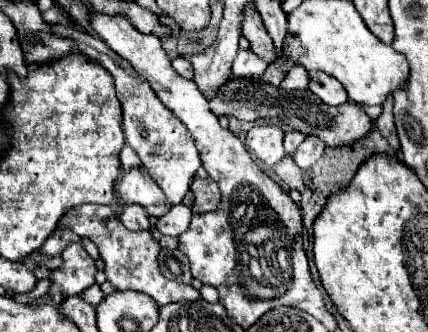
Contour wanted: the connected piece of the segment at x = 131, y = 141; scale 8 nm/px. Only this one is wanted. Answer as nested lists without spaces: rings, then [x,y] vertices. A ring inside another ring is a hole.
[[[52,25],[52,31],[58,37],[72,37],[86,57],[98,61],[114,77],[118,101],[122,103],[122,117],[124,117],[122,129],[124,129],[126,143],[138,153],[144,169],[148,171],[148,175],[152,175],[152,179],[156,179],[156,185],[164,191],[168,203],[170,205],[182,203],[184,195],[188,193],[192,177],[202,165],[194,139],[192,135],[188,135],[188,129],[184,127],[184,123],[172,111],[168,111],[162,103],[158,103],[158,98],[149,83],[146,83],[136,71],[132,71],[130,63],[120,59],[120,55],[116,55],[102,39],[92,37],[90,33],[66,29],[62,25]]]

